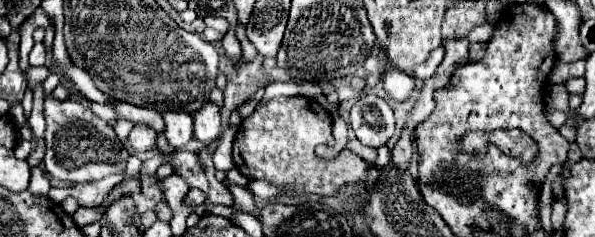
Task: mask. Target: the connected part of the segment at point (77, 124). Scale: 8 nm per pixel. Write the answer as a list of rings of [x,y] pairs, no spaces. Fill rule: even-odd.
[[[51,95],[45,97],[45,119],[47,119],[47,131],[45,131],[45,157],[43,157],[43,165],[47,169],[49,175],[59,175],[59,177],[71,177],[73,183],[89,183],[89,181],[99,181],[107,175],[113,175],[113,173],[121,173],[127,165],[127,149],[121,145],[119,137],[115,135],[113,127],[95,117],[91,111],[83,109],[79,103],[73,103],[73,101],[55,101]],[[101,151],[107,151],[107,159],[111,157],[111,161],[101,161]]]

